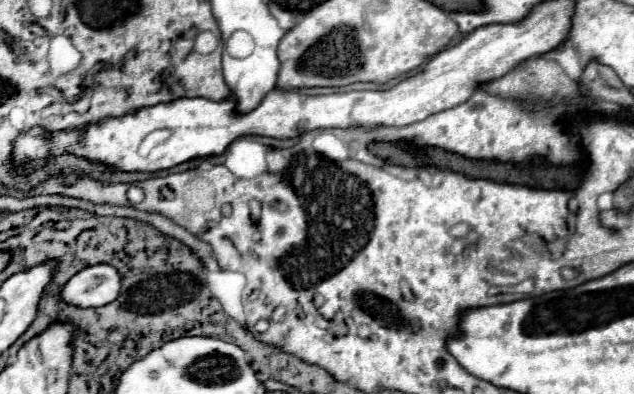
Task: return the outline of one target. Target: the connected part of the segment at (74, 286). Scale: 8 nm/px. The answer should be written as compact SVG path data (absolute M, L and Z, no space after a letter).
M93 265L69 279L61 297L79 307L103 307L119 297L121 279L121 273L113 265Z

